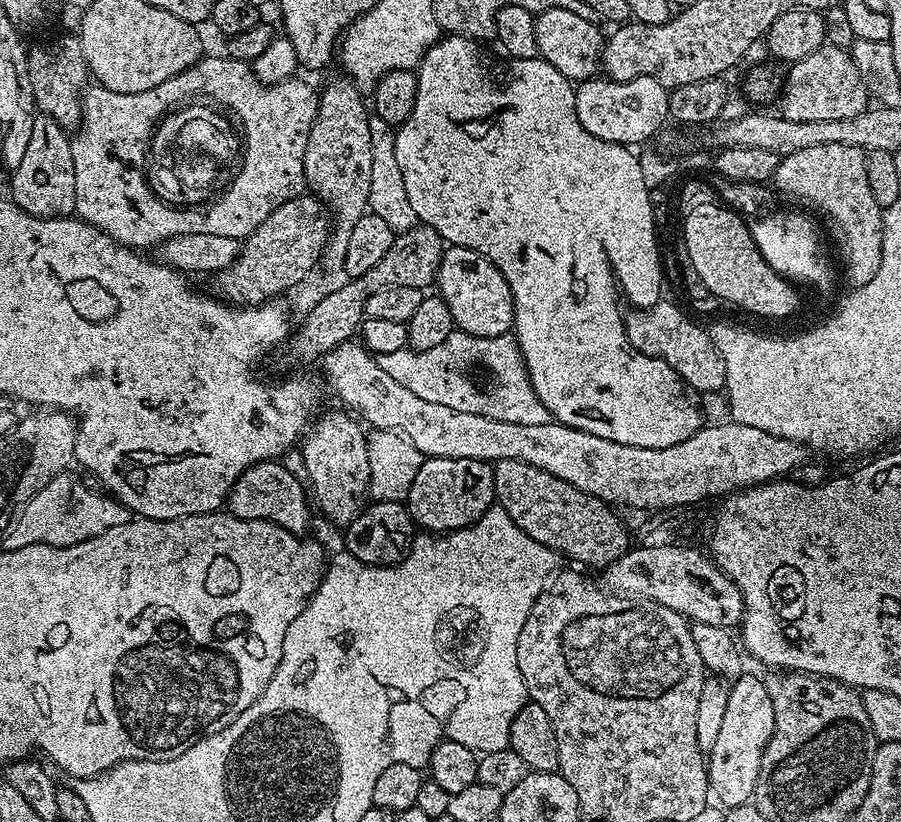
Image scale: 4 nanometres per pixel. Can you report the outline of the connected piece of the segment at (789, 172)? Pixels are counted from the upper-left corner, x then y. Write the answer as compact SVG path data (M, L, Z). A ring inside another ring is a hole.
M831 144L810 146L807 150L798 150L798 154L782 156L770 184L794 203L801 204L801 209L820 215L819 223L826 236L828 231L831 247L834 252L836 247L853 289L861 288L878 274L878 266L882 266L884 214L878 202L874 202L870 181L866 178L866 156L861 149Z

